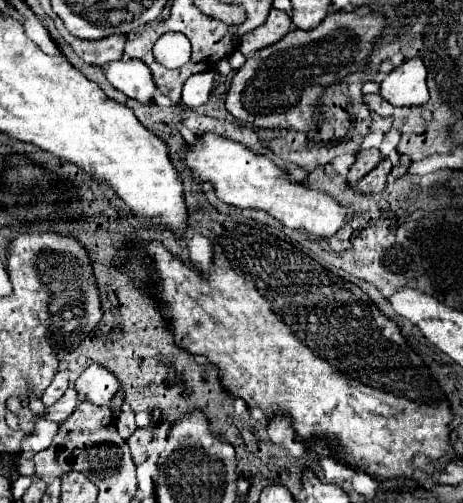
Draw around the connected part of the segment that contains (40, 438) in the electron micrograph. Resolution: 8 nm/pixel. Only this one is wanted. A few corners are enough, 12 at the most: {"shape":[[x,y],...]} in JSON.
{"shape":[[45,418],[35,422],[33,434],[21,444],[21,456],[33,458],[55,438],[59,424]]}

